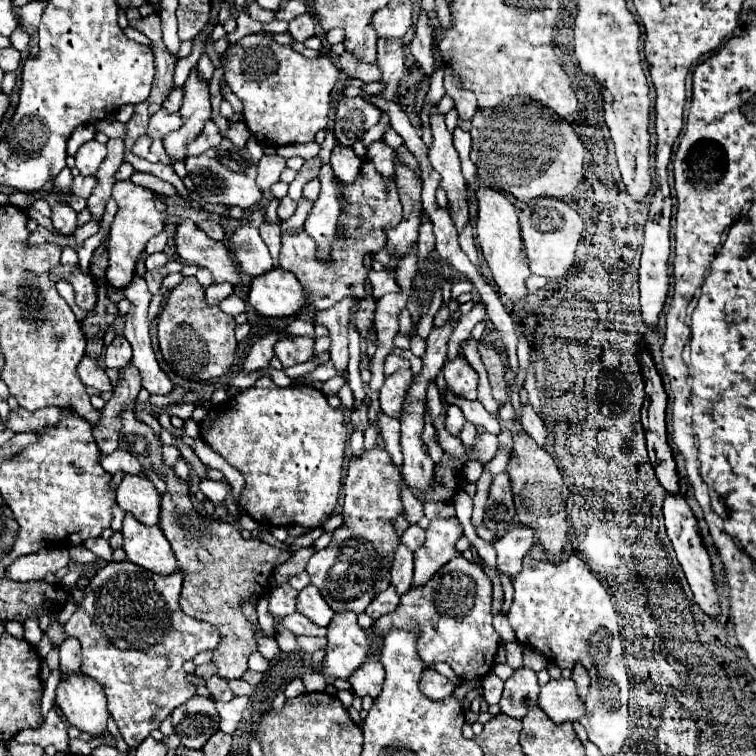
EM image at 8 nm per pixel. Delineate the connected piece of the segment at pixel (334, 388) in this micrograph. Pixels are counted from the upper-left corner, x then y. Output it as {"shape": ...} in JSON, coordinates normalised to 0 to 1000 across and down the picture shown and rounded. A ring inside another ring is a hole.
{"shape":[[[439,499],[439,501],[434,501],[434,504],[429,504],[426,507],[426,520],[431,522],[431,525],[439,525],[439,522],[444,522],[447,517],[450,517],[450,512],[458,507],[458,501],[452,501],[452,499]]]}

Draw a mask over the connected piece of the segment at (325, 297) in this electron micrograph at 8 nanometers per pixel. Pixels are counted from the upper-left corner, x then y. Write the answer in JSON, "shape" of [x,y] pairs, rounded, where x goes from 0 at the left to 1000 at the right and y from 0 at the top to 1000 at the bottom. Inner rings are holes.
{"shape":[[[479,216],[476,221],[476,234],[471,242],[458,245],[455,258],[463,269],[463,276],[450,284],[450,298],[458,300],[458,316],[442,319],[439,324],[439,348],[431,353],[418,345],[418,321],[410,316],[405,306],[394,308],[376,308],[373,311],[373,329],[370,329],[370,353],[389,361],[392,369],[402,382],[407,382],[407,401],[410,406],[426,411],[447,401],[450,396],[460,390],[481,393],[481,372],[487,369],[484,356],[479,351],[479,340],[487,332],[503,332],[511,327],[511,313],[508,303],[511,300],[524,300],[532,290],[532,271],[526,263],[524,242],[521,239],[508,239],[503,229],[495,224],[492,216]],[[455,324],[455,329],[452,329]]]}

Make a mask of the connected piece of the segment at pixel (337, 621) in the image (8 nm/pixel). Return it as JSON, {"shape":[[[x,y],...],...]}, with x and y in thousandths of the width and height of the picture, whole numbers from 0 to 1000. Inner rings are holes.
{"shape":[[[452,808],[444,811],[434,827],[434,853],[429,869],[429,888],[437,896],[460,898],[487,864],[487,840],[474,827],[471,811]]]}

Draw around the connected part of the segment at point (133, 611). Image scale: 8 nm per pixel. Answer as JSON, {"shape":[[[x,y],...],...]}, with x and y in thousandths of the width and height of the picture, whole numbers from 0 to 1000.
{"shape":[[[146,742],[140,750],[127,755],[124,766],[111,782],[111,792],[101,800],[101,808],[85,827],[90,843],[101,843],[108,853],[108,882],[106,890],[127,898],[140,922],[143,922],[143,940],[151,948],[161,978],[183,988],[201,964],[209,964],[214,951],[228,943],[230,935],[246,930],[257,919],[257,906],[246,901],[243,874],[254,872],[257,866],[283,858],[291,848],[288,835],[278,824],[267,824],[251,819],[241,811],[235,792],[241,779],[243,761],[233,753],[228,761],[206,761],[193,755],[172,742]]]}

